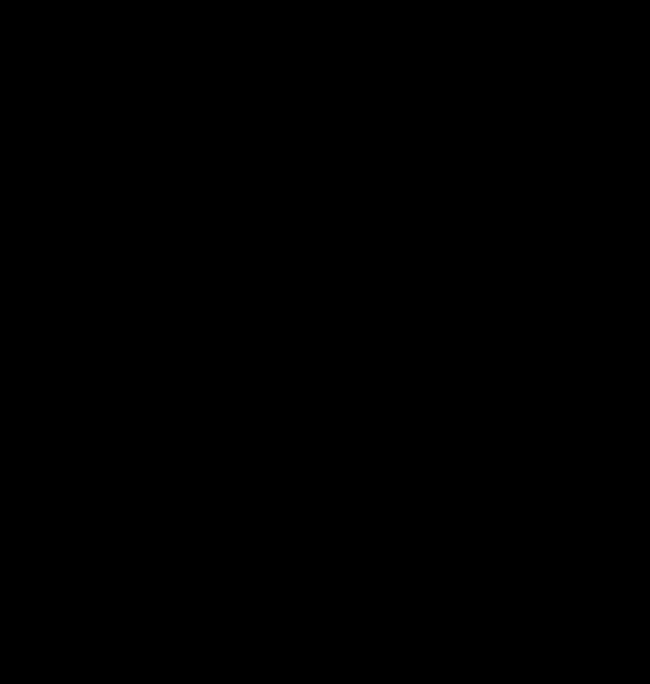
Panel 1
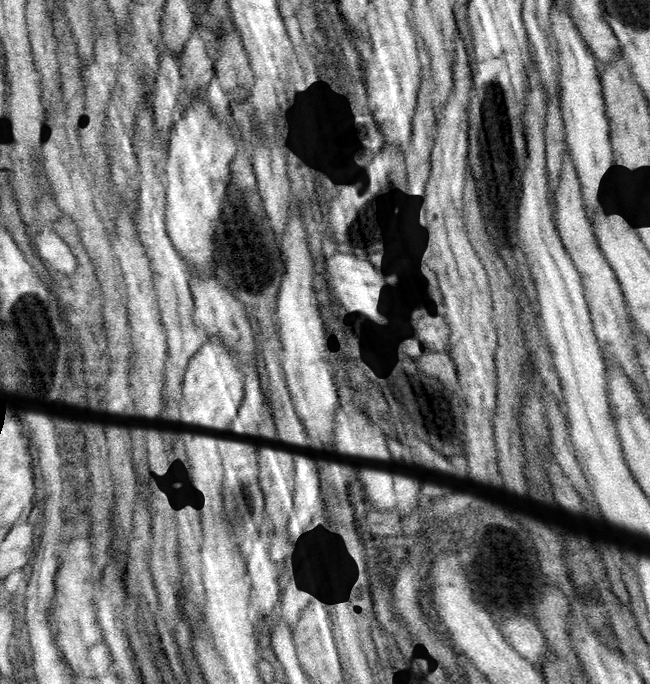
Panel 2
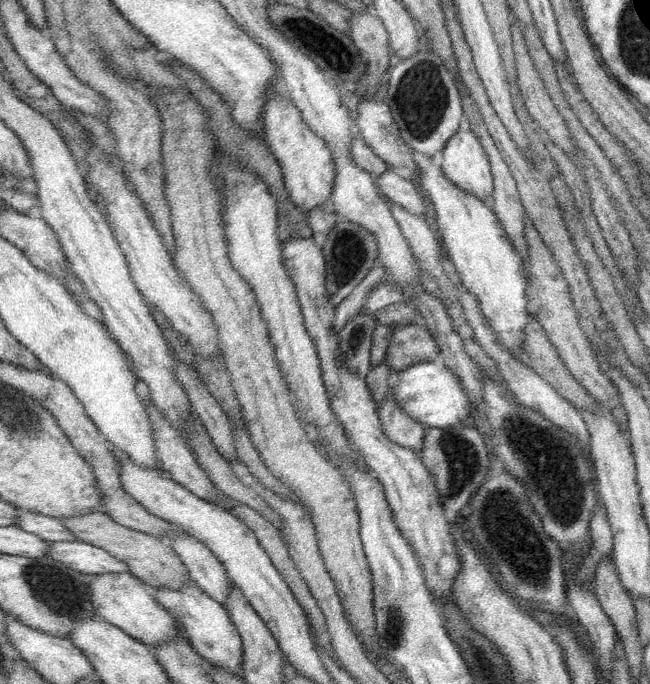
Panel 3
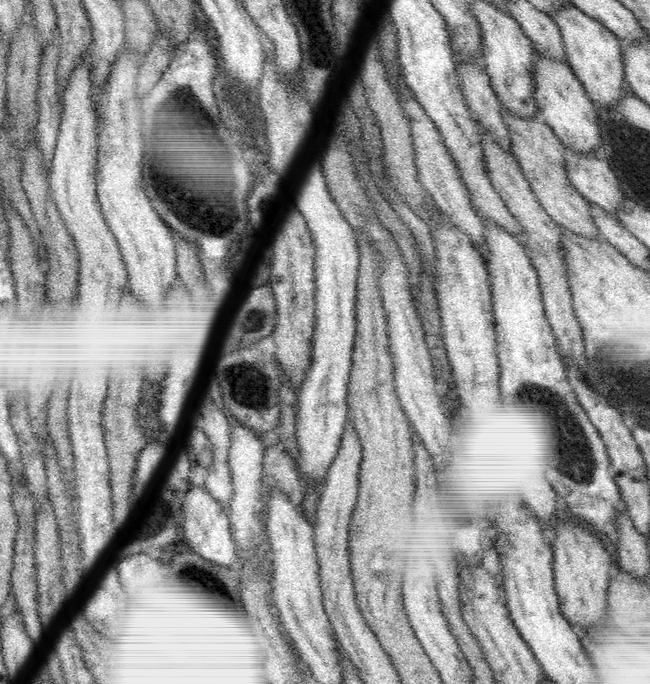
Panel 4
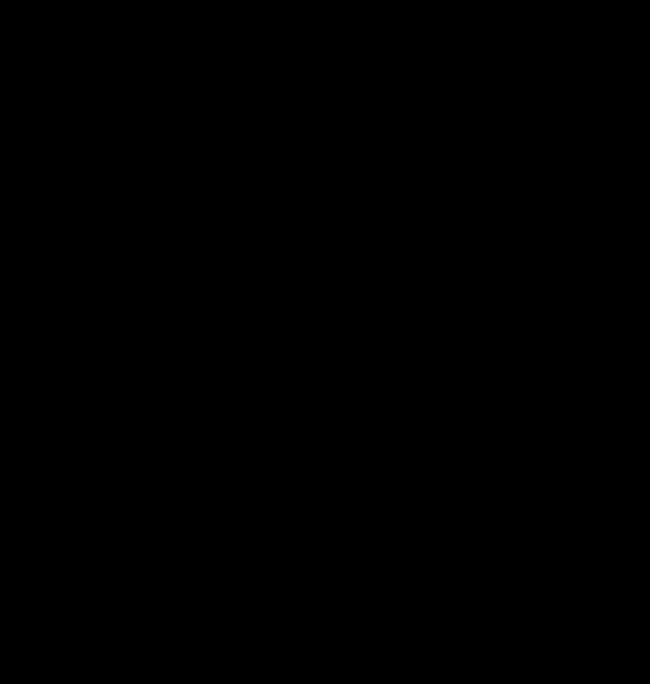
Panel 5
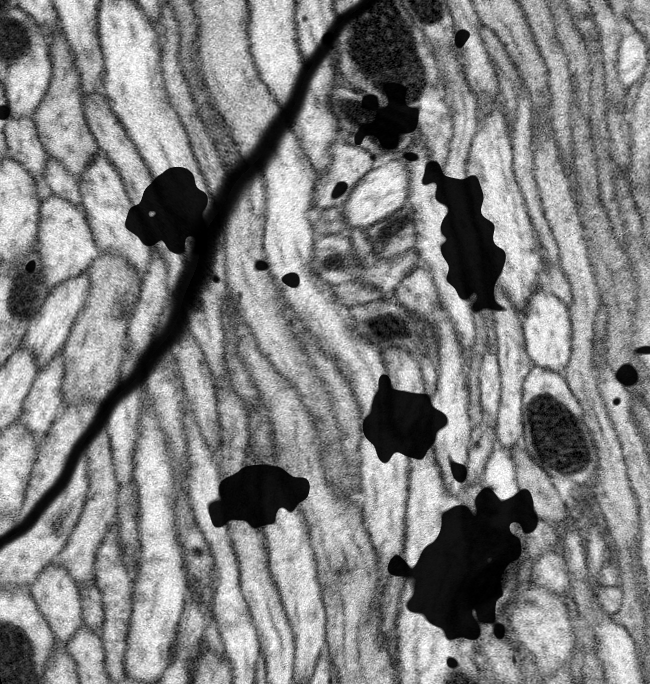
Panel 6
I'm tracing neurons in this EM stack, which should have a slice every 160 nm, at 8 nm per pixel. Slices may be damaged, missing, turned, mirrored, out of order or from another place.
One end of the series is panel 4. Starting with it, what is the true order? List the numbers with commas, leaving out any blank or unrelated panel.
4, 3, 6, 2

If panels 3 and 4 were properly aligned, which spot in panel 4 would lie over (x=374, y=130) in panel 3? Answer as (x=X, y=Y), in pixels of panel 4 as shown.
(x=206, y=505)

